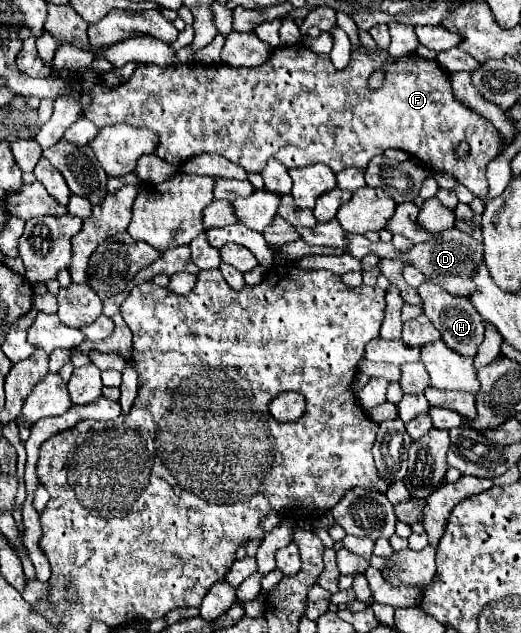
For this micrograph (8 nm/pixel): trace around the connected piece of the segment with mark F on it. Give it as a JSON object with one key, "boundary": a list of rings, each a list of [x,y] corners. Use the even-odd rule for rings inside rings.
{"boundary":[[[291,45],[291,47],[277,47],[273,53],[271,53],[271,59],[267,59],[267,63],[259,65],[259,67],[253,67],[253,69],[247,69],[247,67],[231,67],[231,65],[223,65],[223,63],[217,63],[217,65],[173,65],[173,67],[159,67],[159,65],[145,65],[141,63],[129,81],[113,87],[113,89],[105,89],[101,83],[97,83],[93,89],[91,89],[91,105],[85,109],[83,113],[89,121],[93,121],[99,129],[105,127],[105,125],[113,125],[113,123],[127,123],[131,127],[147,127],[151,131],[155,131],[159,135],[159,147],[157,147],[157,155],[169,163],[183,163],[195,155],[203,155],[203,153],[215,153],[215,155],[221,155],[237,165],[241,165],[247,173],[261,173],[263,167],[267,165],[267,159],[269,157],[275,157],[277,161],[281,161],[285,167],[307,167],[311,163],[325,163],[327,167],[331,167],[335,173],[343,171],[343,169],[349,169],[349,167],[357,167],[357,169],[365,169],[367,163],[375,157],[375,155],[381,155],[385,149],[393,147],[393,149],[401,149],[405,153],[409,153],[411,157],[415,157],[423,167],[427,167],[429,171],[433,173],[451,173],[457,177],[457,181],[461,185],[465,185],[469,191],[473,191],[477,197],[485,197],[487,195],[487,179],[485,179],[485,167],[491,159],[495,159],[495,155],[499,153],[499,147],[501,147],[501,137],[499,137],[499,131],[495,131],[495,127],[481,115],[477,115],[475,111],[463,107],[451,93],[451,83],[449,83],[449,75],[435,63],[435,61],[427,61],[427,59],[421,59],[419,55],[409,55],[409,57],[403,57],[403,59],[397,59],[397,63],[391,63],[387,61],[387,51],[375,51],[375,53],[367,53],[363,47],[357,49],[357,53],[353,53],[353,59],[351,63],[337,71],[329,59],[329,55],[317,55],[313,53],[311,49],[303,47],[303,45]],[[377,67],[383,67],[387,71],[385,75],[385,83],[381,89],[377,91],[369,91],[367,89],[367,79],[371,77],[371,73],[377,69]],[[461,141],[467,141],[471,151],[469,151],[469,157],[465,159],[457,159],[453,155],[453,149],[457,143]]]}

